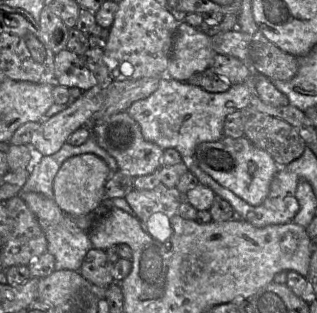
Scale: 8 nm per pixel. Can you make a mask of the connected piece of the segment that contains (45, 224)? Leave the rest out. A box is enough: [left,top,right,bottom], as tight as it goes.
[17,136,119,271]

